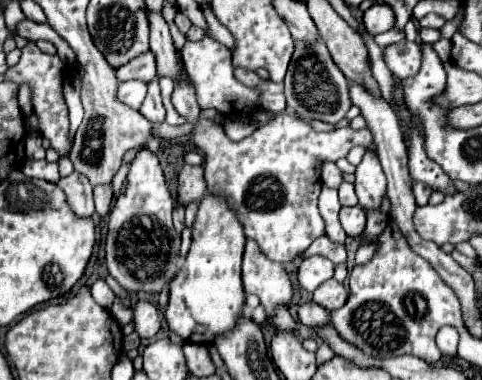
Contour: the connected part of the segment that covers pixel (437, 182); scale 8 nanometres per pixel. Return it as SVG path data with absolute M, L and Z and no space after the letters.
M416 120L410 122L408 168L410 168L410 174L414 180L420 180L420 182L432 186L432 190L440 190L444 194L456 192L456 188L452 186L452 180L448 180L446 174L442 174L442 168L436 162L430 162L430 158L426 158L426 152L422 150L422 132L418 130Z

